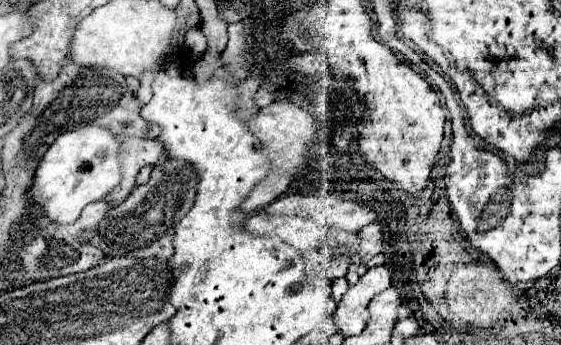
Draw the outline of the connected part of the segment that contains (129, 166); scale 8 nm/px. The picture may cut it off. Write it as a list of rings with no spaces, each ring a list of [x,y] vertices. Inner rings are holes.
[[[128,137],[122,143],[122,181],[108,197],[110,205],[120,205],[136,185],[136,175],[144,165],[154,165],[162,157],[164,147],[158,139]]]

